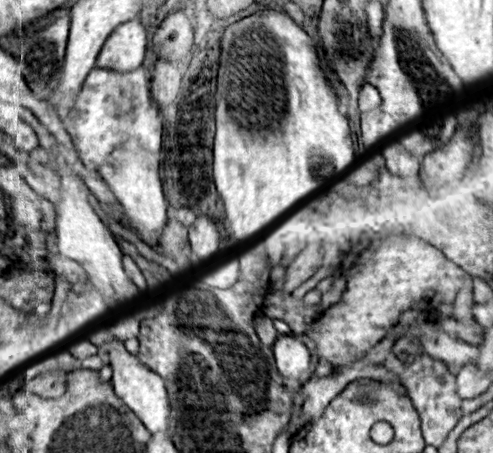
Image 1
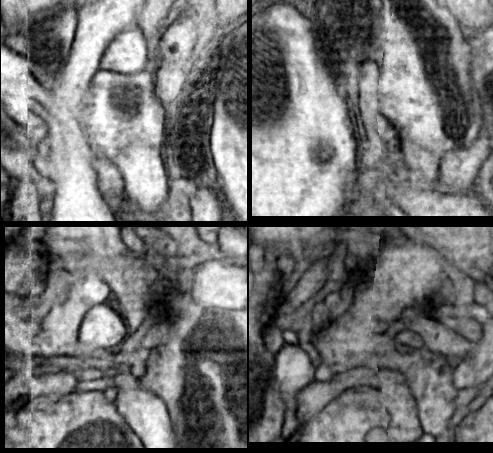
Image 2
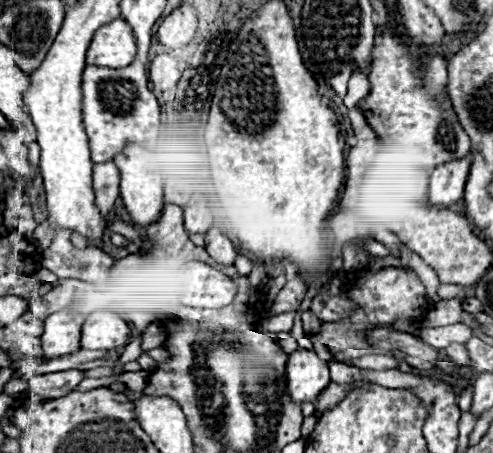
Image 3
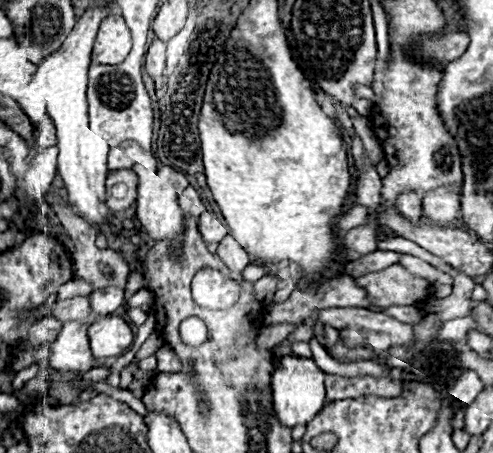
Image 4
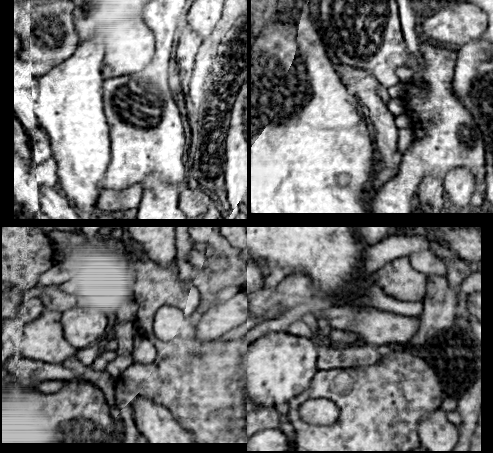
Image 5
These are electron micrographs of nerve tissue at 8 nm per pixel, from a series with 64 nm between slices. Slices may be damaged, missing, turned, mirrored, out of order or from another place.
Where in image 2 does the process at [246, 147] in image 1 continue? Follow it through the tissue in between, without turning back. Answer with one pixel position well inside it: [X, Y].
[283, 134]

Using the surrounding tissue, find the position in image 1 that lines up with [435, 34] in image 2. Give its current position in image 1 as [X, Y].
[438, 88]

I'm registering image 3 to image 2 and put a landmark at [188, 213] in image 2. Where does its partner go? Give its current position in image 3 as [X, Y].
[181, 210]

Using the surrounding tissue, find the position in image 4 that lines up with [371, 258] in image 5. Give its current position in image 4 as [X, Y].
[361, 264]

